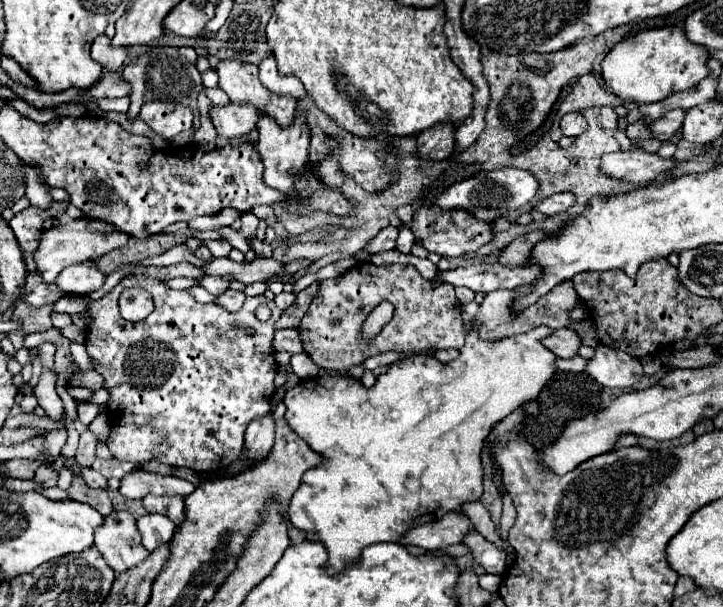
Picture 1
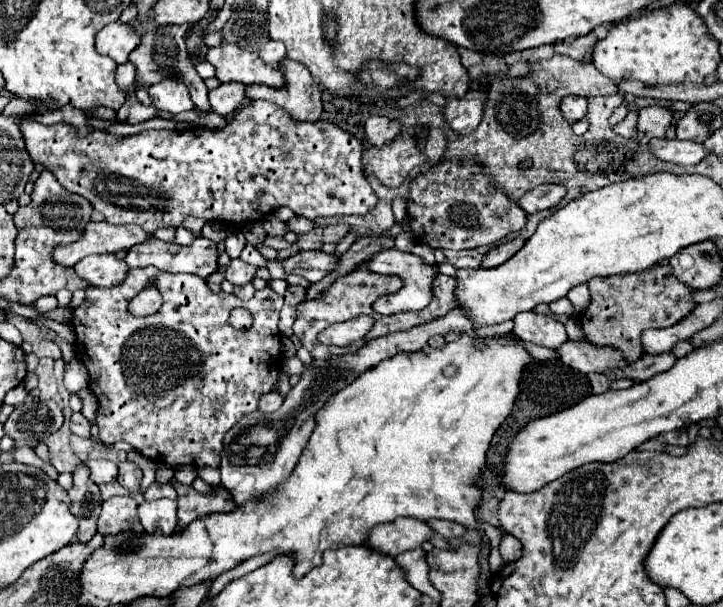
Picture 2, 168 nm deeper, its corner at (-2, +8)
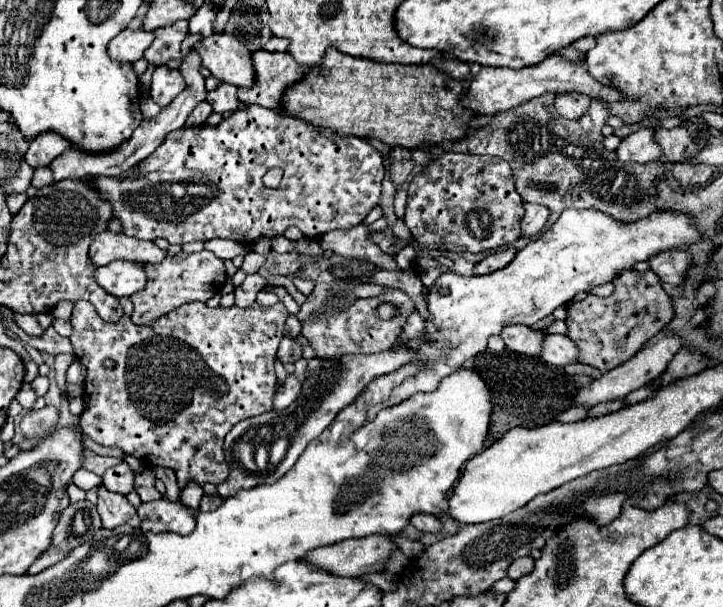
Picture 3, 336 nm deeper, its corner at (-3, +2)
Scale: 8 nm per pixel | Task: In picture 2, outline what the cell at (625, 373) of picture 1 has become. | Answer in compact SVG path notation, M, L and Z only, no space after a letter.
M567 341L563 347L559 347L561 361L581 373L605 373L611 369L623 369L629 367L623 359L621 351L615 351L615 347L595 347L587 341Z

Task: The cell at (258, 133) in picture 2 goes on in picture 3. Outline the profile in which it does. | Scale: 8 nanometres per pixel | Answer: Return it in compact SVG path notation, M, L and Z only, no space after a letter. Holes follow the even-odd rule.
M246 105L224 117L216 127L202 125L172 131L130 177L122 181L96 177L92 183L112 203L114 217L122 221L126 235L148 241L162 237L178 245L222 237L246 245L258 237L284 235L292 225L308 239L320 239L328 231L346 231L360 225L380 201L382 179L384 163L380 161L380 153L366 139L340 137L340 141L330 141L306 121L284 117L260 105ZM272 167L284 169L282 183L276 189L264 187L262 183L264 173Z

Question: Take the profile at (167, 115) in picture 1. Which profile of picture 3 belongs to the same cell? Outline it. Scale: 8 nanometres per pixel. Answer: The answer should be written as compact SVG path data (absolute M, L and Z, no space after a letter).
M158 65L152 75L152 85L150 85L152 99L160 107L166 107L182 91L184 91L184 77L180 77L180 71L168 69L166 65Z

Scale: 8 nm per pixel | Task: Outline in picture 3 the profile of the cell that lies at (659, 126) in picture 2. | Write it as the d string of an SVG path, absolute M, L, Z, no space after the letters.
M638 129L636 133L622 139L616 149L618 161L622 163L648 163L660 159L660 147L654 141L652 129Z

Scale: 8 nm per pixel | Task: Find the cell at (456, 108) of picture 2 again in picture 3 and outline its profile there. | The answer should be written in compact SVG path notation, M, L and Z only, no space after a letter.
M554 53L548 59L544 59L542 63L534 65L534 67L524 67L520 71L512 71L508 67L482 67L482 71L472 79L472 83L468 87L464 105L470 105L476 113L482 113L482 115L496 115L500 111L522 105L524 101L540 97L542 93L548 93L548 91L550 93L584 93L588 97L600 97L610 103L622 99L622 95L616 89L612 91L612 89L600 85L594 77L590 77L590 73L586 71L586 67L580 61L570 63L562 55Z

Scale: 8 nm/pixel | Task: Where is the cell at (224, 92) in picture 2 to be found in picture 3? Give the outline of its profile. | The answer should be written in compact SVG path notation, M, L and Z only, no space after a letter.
M220 83L214 91L208 93L206 99L216 113L234 113L238 109L236 87L228 85L228 83Z

